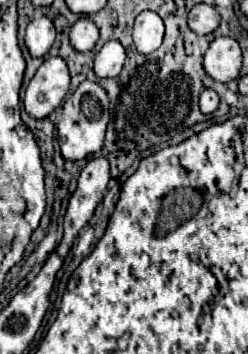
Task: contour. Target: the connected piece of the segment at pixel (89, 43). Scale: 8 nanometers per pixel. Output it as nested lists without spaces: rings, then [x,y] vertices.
[[[88,17],[78,19],[70,31],[72,47],[80,53],[86,53],[86,51],[94,49],[96,41],[98,41],[98,27]]]

